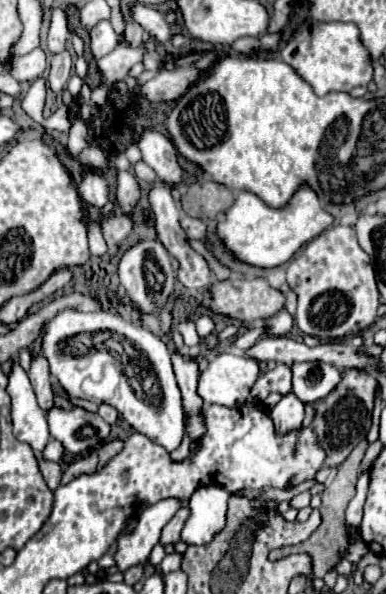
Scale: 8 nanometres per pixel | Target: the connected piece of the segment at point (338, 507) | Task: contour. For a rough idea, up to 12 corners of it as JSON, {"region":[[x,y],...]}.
{"region":[[360,440],[322,492],[322,524],[270,560],[306,552],[324,578],[350,544],[344,510],[356,492],[368,440]]}

